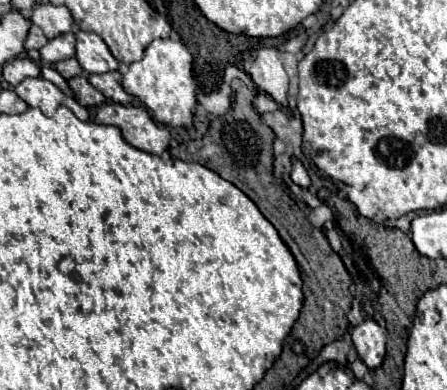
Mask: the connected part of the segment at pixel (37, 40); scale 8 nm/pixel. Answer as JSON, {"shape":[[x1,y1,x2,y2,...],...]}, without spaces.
{"shape":[[31,25,27,41,25,41,25,49,41,49,49,39,43,35,43,31,37,25]]}

